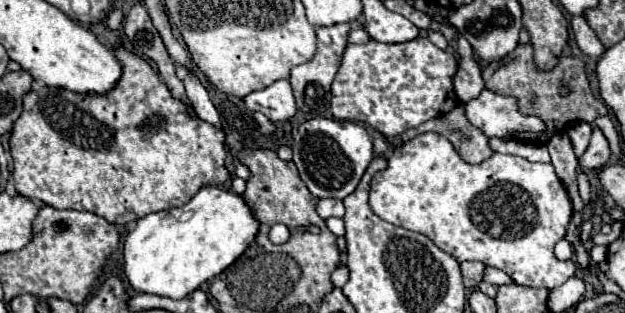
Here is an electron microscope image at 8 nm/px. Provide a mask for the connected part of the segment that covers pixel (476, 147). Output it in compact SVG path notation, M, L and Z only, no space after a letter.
M456 105L450 113L446 113L442 117L430 119L418 127L408 129L406 133L402 133L402 141L406 143L406 141L414 139L416 135L428 133L428 131L444 135L454 145L458 155L468 163L482 163L484 159L488 159L494 153L488 145L488 137L466 121L466 113L464 113L462 105Z

